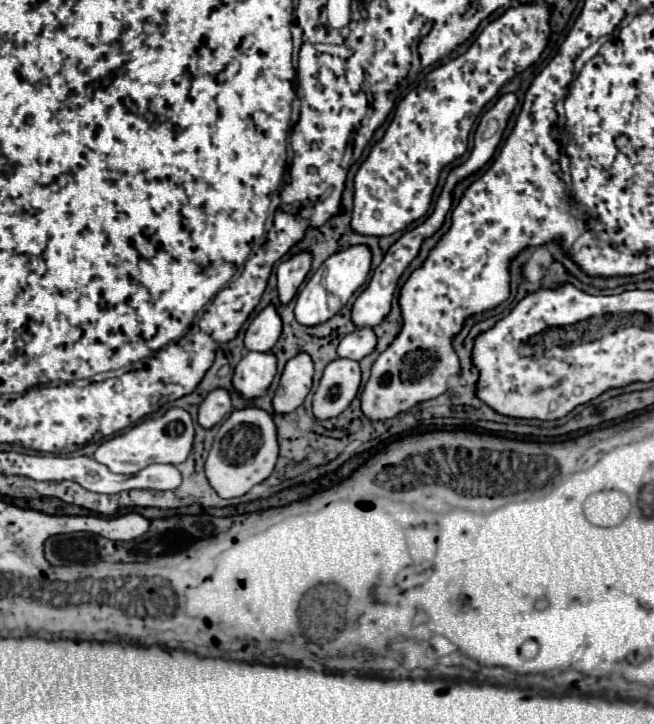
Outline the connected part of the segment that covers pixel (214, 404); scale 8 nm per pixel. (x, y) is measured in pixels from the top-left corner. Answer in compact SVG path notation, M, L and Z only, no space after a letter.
M222 388L212 390L198 408L198 424L202 428L212 428L218 422L222 422L230 414L230 410L232 410L232 402L228 392Z

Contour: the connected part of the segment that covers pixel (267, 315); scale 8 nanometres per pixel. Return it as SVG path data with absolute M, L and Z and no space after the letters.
M266 306L248 326L244 348L248 352L270 352L282 334L282 320L274 306Z

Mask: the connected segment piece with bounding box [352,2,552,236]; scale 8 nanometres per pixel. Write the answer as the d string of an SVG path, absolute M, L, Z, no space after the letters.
M520 4L510 8L498 20L490 22L476 42L458 58L434 68L416 90L412 90L396 108L396 114L384 138L370 150L354 178L354 210L352 230L364 236L390 236L406 230L412 222L422 218L432 202L432 192L438 186L440 172L446 164L460 158L468 148L468 134L482 108L498 94L498 90L516 74L534 64L548 44L550 36L550 4Z

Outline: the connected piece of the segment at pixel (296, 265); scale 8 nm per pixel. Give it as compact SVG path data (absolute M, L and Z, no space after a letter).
M300 252L292 256L288 262L282 262L276 270L278 276L278 300L282 306L290 304L290 300L296 296L300 284L304 282L308 270L310 270L312 256L306 252Z

